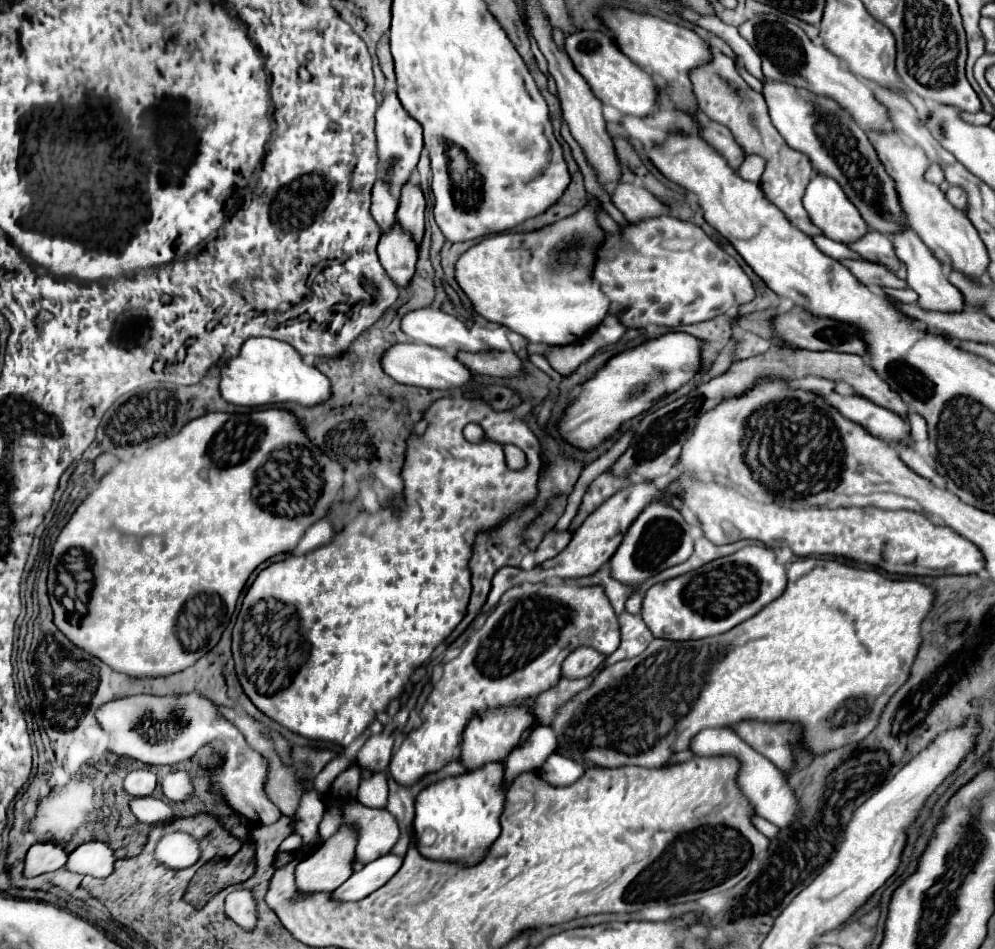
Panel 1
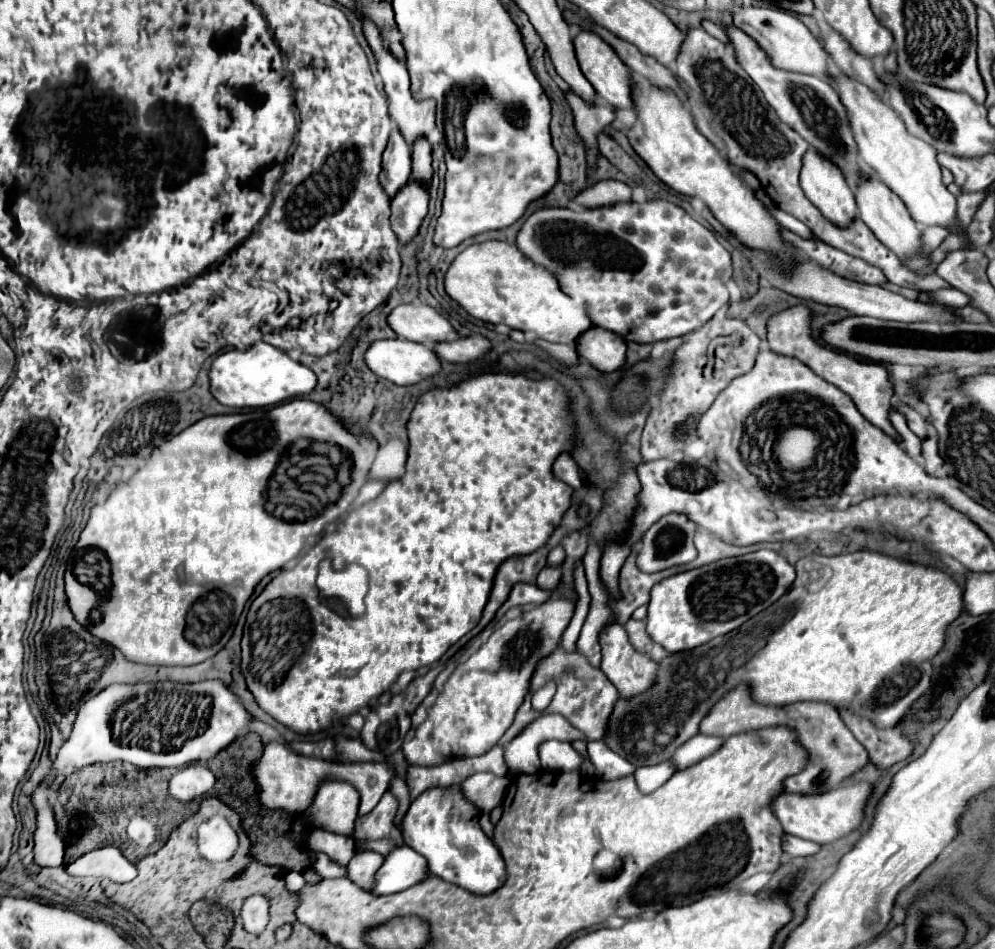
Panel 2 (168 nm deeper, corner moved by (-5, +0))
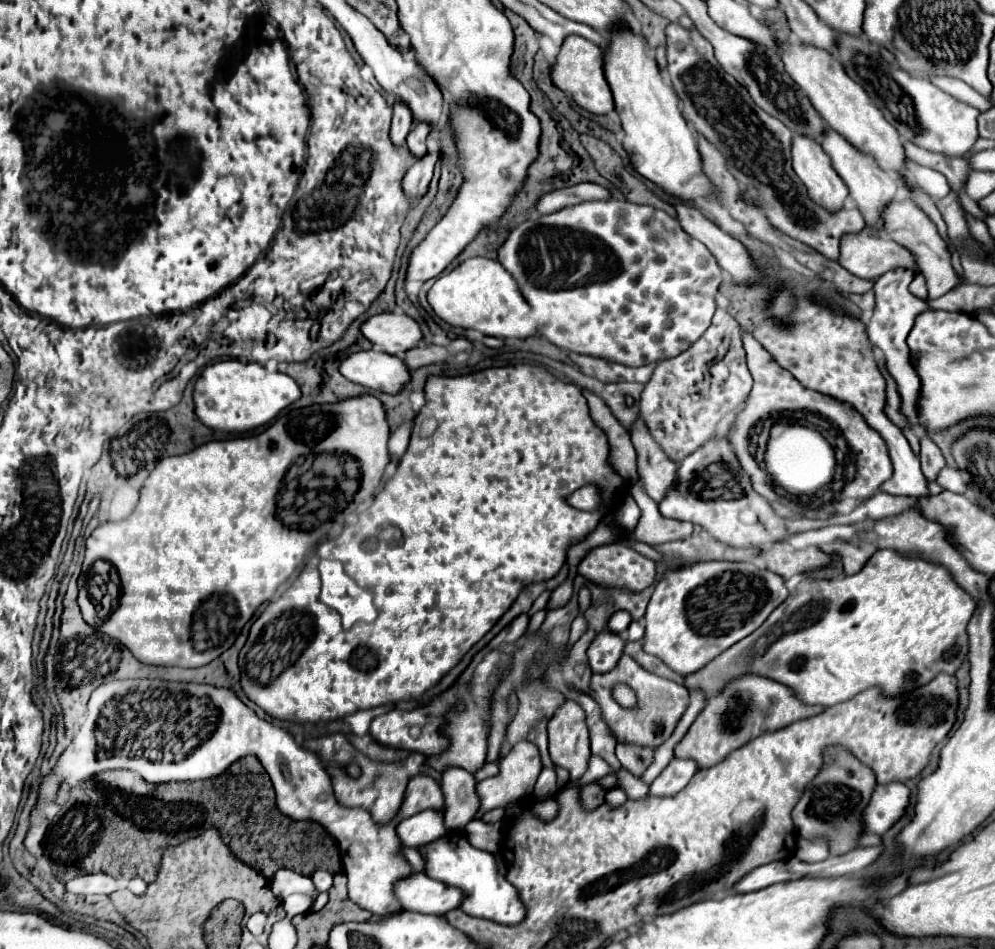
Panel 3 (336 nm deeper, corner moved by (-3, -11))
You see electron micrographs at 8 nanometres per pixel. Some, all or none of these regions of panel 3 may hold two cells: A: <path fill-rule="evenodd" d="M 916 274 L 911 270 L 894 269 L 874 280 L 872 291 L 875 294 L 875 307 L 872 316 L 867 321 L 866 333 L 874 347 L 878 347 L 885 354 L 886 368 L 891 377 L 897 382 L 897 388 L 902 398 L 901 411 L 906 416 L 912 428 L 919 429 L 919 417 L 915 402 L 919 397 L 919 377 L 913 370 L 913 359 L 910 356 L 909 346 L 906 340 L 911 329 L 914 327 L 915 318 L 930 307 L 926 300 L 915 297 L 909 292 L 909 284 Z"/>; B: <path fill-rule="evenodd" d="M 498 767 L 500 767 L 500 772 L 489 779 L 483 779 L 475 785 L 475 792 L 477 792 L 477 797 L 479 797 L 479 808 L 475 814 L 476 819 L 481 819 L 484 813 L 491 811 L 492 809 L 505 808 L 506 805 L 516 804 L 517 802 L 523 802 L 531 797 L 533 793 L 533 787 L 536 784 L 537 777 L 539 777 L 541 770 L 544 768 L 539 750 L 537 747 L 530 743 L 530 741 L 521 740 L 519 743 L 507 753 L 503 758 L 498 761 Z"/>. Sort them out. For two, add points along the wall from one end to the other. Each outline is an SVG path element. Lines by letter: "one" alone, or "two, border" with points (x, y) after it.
A: one
B: one

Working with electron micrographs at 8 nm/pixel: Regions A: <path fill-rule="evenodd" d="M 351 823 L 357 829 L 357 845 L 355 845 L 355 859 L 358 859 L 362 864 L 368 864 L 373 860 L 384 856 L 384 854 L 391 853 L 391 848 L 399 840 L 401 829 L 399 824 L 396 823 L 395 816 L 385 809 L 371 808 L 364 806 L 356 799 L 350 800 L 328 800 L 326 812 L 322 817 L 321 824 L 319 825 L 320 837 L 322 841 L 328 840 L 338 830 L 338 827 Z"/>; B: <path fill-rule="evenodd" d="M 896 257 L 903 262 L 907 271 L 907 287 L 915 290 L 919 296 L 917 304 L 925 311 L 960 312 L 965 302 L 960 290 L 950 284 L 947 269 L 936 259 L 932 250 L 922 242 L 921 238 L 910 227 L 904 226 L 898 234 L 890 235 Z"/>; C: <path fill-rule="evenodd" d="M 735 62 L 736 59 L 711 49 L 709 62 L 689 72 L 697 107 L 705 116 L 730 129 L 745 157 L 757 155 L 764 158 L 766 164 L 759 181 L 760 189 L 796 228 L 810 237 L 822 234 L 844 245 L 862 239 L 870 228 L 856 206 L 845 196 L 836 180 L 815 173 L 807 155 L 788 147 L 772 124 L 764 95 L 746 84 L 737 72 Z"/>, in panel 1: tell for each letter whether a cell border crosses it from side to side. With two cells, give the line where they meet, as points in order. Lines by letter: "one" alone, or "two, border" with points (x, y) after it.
A: one
B: one
C: two, border (814, 172), (805, 186), (801, 201), (808, 218), (822, 233)

